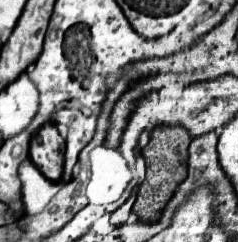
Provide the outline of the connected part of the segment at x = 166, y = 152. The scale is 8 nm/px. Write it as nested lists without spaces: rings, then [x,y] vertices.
[[[175,126],[175,128],[157,128],[149,140],[149,144],[143,148],[143,158],[147,162],[147,176],[143,184],[139,186],[137,192],[137,202],[133,204],[133,212],[137,214],[139,220],[159,220],[165,204],[171,200],[173,192],[185,180],[187,172],[187,148],[189,148],[191,136],[185,128]]]

